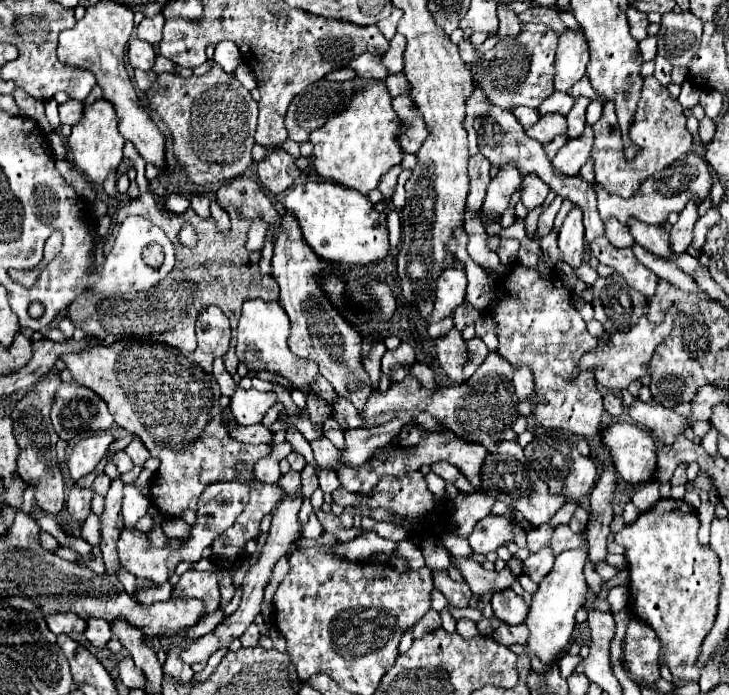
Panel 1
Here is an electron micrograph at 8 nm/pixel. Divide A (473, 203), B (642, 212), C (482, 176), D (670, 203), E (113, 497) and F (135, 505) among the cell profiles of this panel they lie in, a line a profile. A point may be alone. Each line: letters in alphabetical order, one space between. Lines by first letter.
A C
B D
E
F

